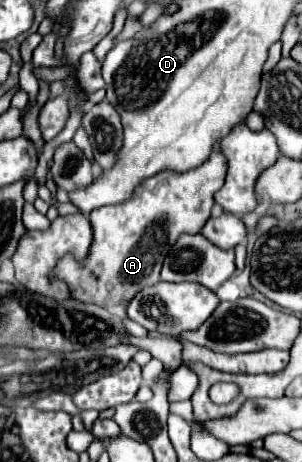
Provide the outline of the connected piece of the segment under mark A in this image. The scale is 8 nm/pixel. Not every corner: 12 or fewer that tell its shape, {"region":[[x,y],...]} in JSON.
{"region":[[221,142],[93,210],[91,258],[59,262],[73,298],[115,306],[159,282],[223,186]]}

